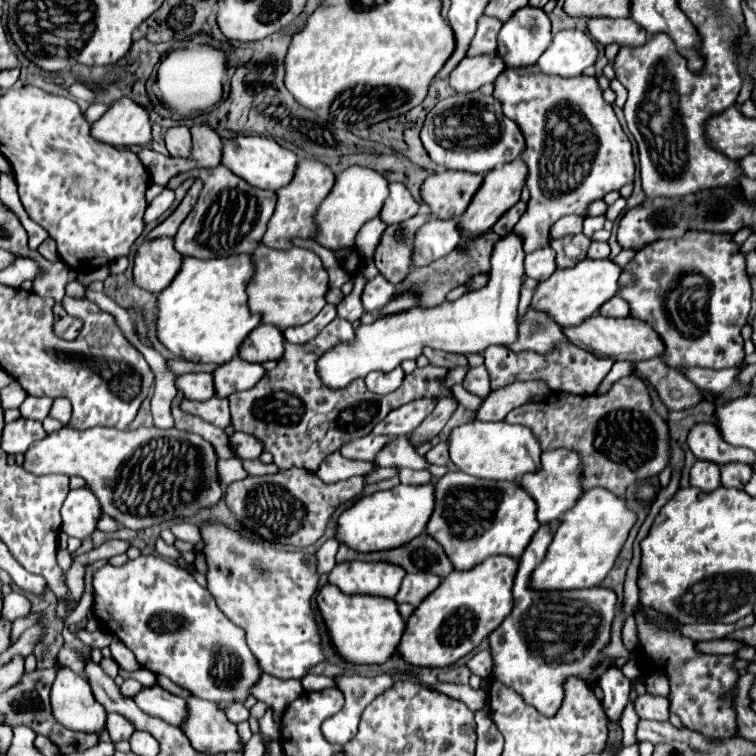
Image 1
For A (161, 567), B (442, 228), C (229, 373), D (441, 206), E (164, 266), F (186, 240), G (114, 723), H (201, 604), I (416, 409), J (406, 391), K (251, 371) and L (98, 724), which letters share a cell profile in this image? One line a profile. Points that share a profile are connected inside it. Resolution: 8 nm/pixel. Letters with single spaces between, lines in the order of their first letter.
A H
B
C K
D
E
F
G
I
J
L

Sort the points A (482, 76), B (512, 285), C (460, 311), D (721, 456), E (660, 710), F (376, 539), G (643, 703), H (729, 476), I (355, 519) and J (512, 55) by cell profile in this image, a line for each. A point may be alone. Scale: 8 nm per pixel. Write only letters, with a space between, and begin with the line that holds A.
A
B C
D
E G
F I
H
J

